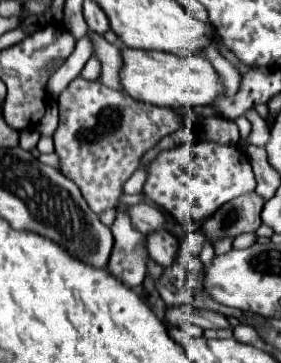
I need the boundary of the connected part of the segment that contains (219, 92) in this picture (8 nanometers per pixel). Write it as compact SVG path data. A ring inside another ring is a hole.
M125 49L121 83L133 99L159 107L197 107L213 105L219 97L225 97L225 85L221 75L201 55L175 55L163 51Z

